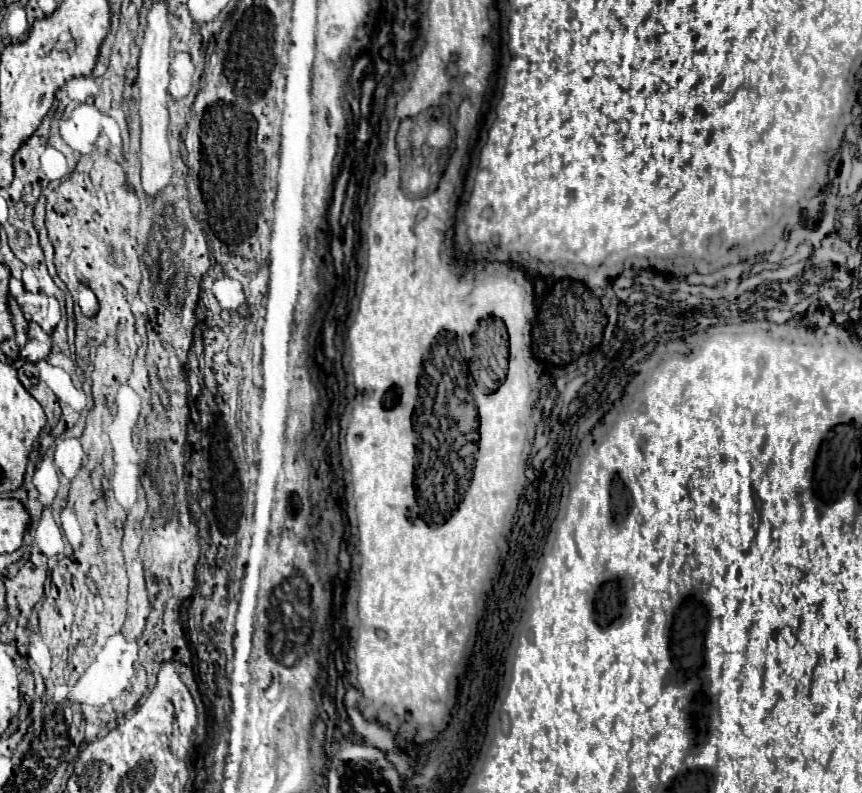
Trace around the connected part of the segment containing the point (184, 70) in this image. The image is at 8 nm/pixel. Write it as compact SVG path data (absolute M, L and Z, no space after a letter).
M176 54L170 62L170 96L172 100L182 100L190 92L190 82L194 74L194 64L188 54Z

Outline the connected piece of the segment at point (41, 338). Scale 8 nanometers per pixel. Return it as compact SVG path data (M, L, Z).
M30 322L28 326L28 342L26 342L26 348L22 348L20 352L20 358L26 360L26 362L38 362L38 360L44 360L48 354L50 354L50 336L34 322Z

